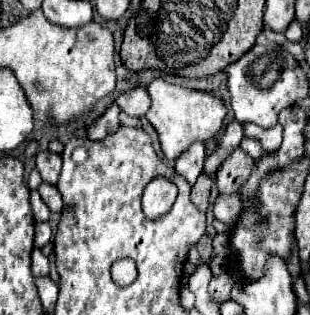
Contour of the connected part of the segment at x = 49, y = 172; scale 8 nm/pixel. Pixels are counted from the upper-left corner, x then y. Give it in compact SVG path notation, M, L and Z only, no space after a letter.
M42 151L36 155L36 169L40 171L44 183L56 185L58 177L60 177L60 169L62 169L62 157L56 153Z

